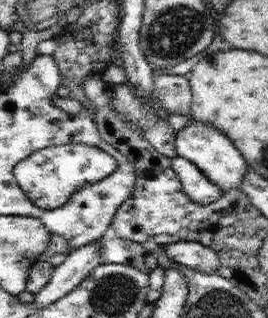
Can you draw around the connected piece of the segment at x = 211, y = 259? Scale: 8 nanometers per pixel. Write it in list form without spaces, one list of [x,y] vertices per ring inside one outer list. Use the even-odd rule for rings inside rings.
[[[181,240],[173,244],[161,244],[161,246],[169,259],[193,270],[199,270],[203,274],[215,274],[221,266],[217,252],[200,242]]]

